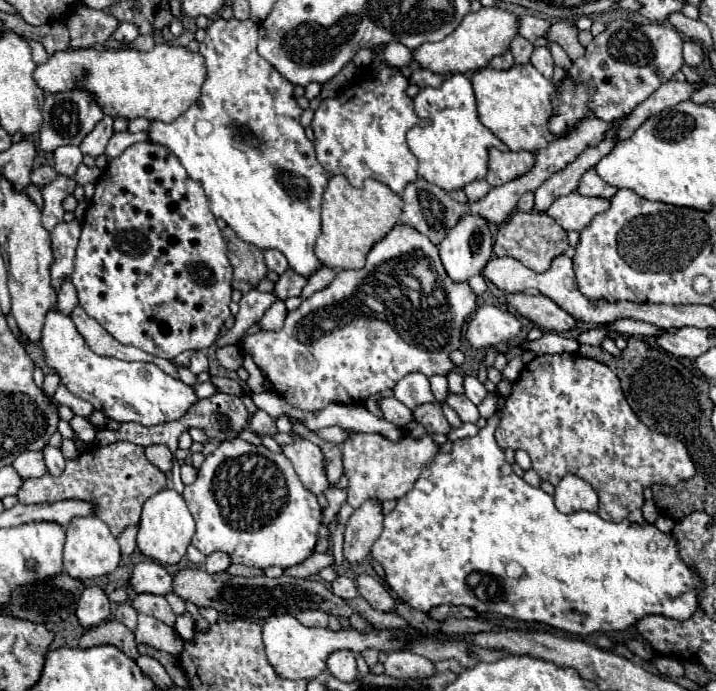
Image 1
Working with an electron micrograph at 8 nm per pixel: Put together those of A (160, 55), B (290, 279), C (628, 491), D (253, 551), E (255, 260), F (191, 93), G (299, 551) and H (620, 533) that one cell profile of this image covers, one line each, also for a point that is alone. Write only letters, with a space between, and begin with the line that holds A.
A F
B
C
D G
E
H

